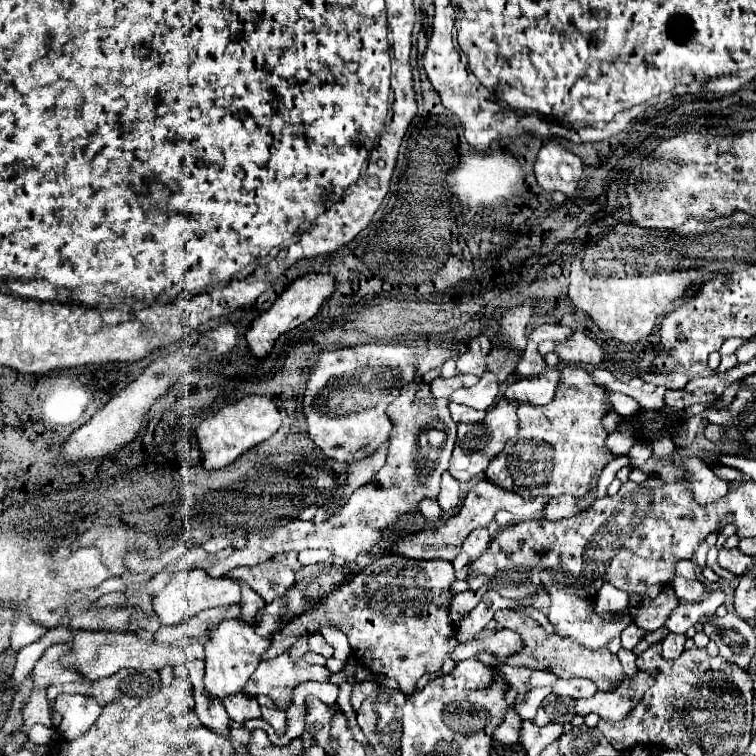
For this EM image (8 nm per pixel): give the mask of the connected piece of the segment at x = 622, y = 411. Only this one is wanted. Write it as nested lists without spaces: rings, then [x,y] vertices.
[[[611,392],[609,393],[609,399],[614,405],[614,411],[622,417],[630,417],[632,413],[636,413],[640,409],[638,401],[630,395],[624,395],[624,393]]]

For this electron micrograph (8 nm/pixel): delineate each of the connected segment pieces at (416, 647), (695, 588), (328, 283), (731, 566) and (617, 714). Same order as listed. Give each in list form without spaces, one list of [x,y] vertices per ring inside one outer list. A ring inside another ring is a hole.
[[[384,555],[368,565],[362,573],[334,589],[318,607],[306,609],[304,615],[290,621],[282,631],[270,637],[270,647],[262,653],[262,659],[270,659],[286,651],[304,631],[316,633],[318,625],[336,623],[344,635],[348,635],[354,657],[374,675],[392,677],[404,695],[414,695],[418,681],[442,669],[448,655],[448,639],[454,633],[448,617],[450,607],[450,583],[454,581],[454,569],[450,561],[416,561],[396,555]]]
[[[672,575],[670,583],[680,601],[698,601],[704,597],[704,591],[706,591],[706,587],[700,581],[688,581],[680,575]]]
[[[308,273],[308,275],[292,281],[286,287],[286,291],[276,299],[276,303],[268,311],[264,311],[252,323],[252,327],[246,331],[246,339],[248,339],[252,353],[256,357],[266,357],[270,353],[274,341],[278,339],[278,335],[312,319],[320,311],[322,303],[328,299],[328,295],[334,295],[334,289],[336,289],[336,277],[330,273]]]
[[[720,547],[720,551],[718,551],[718,565],[736,575],[744,575],[748,571],[748,567],[752,565],[752,561],[754,559],[750,555],[744,555],[738,547],[732,547],[732,549]]]
[[[638,671],[634,677],[624,677],[622,683],[612,691],[598,689],[590,699],[576,699],[576,713],[582,717],[588,713],[598,713],[606,721],[620,721],[642,699],[648,685],[652,685],[652,677]]]

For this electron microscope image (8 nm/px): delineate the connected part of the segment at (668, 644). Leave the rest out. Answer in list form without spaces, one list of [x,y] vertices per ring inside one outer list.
[[[670,633],[668,637],[664,637],[664,641],[662,641],[664,659],[676,659],[684,651],[684,641],[686,641],[686,635]]]

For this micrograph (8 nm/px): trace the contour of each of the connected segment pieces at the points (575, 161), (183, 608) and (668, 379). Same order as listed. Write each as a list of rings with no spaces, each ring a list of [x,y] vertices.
[[[548,141],[538,151],[534,175],[542,189],[572,195],[580,181],[582,167],[584,165],[578,155],[570,153],[556,141]]]
[[[192,569],[174,575],[164,589],[160,589],[154,595],[152,607],[156,617],[160,619],[162,625],[176,625],[204,609],[210,607],[224,607],[224,605],[234,605],[240,601],[240,585],[228,577],[212,577],[204,569]]]
[[[670,373],[664,375],[664,387],[674,387],[674,389],[682,389],[688,383],[688,377],[684,373]]]

